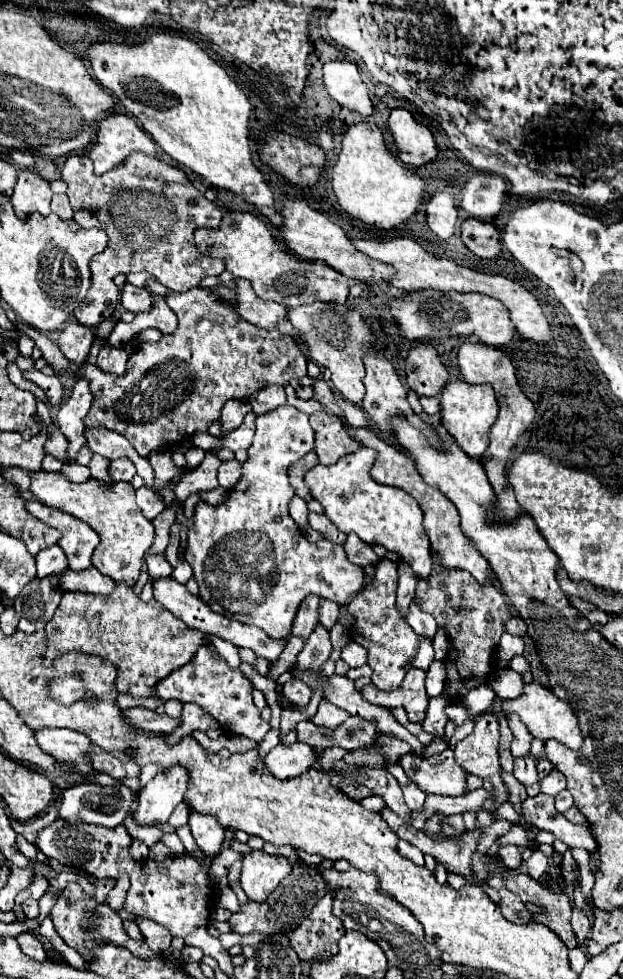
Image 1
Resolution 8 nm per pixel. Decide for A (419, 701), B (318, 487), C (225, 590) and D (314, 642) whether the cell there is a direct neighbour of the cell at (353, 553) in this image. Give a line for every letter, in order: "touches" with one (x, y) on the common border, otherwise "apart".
A: apart
B: touches (360, 538)
C: touches (350, 560)
D: apart

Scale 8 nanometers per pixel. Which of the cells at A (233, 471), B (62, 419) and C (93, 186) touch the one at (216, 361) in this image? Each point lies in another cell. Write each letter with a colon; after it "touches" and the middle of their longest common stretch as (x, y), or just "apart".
A: apart
B: touches (91, 399)
C: touches (183, 291)

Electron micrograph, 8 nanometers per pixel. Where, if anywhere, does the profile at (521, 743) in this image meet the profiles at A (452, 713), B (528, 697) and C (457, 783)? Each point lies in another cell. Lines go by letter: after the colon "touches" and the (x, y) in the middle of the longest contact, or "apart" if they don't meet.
A: apart
B: touches (522, 722)
C: apart

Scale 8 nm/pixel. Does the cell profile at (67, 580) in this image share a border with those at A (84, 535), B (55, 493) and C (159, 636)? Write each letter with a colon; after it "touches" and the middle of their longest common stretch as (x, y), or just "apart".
A: touches (79, 570)
B: touches (103, 574)
C: touches (92, 592)

